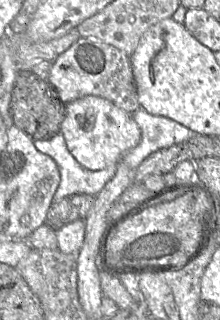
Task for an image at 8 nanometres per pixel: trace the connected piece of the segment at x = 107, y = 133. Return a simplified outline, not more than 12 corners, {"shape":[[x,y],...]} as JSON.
{"shape":[[98,96],[67,104],[60,134],[90,171],[141,140],[128,113]]}

